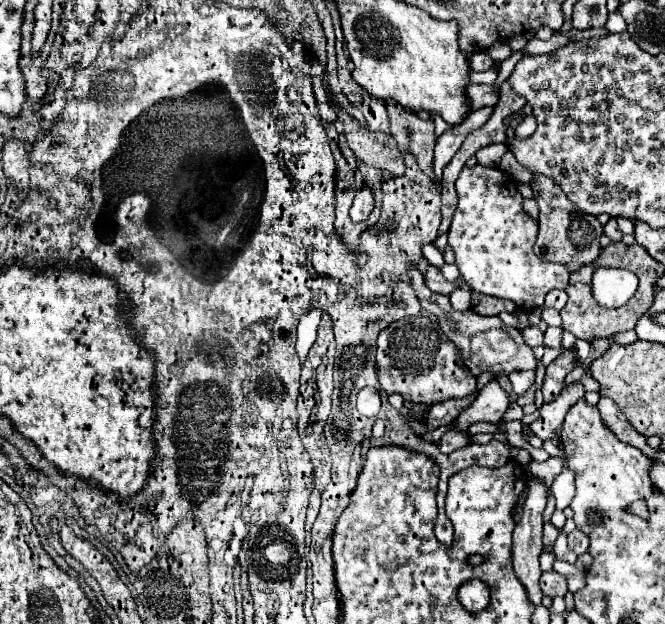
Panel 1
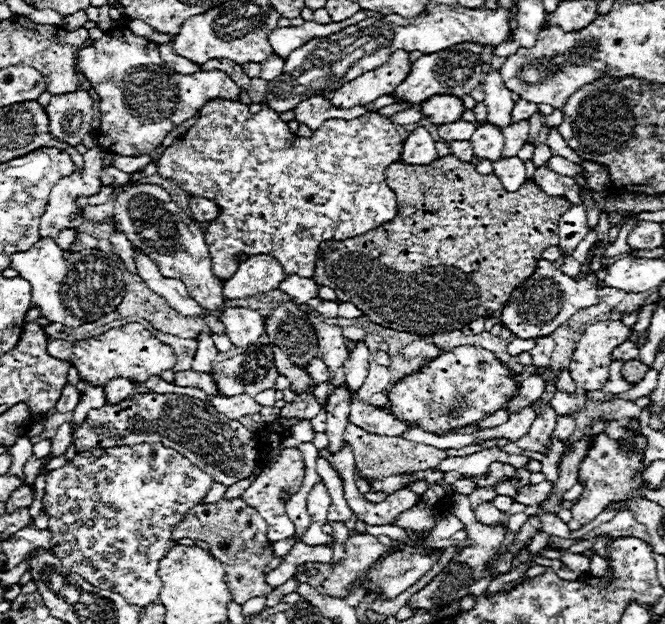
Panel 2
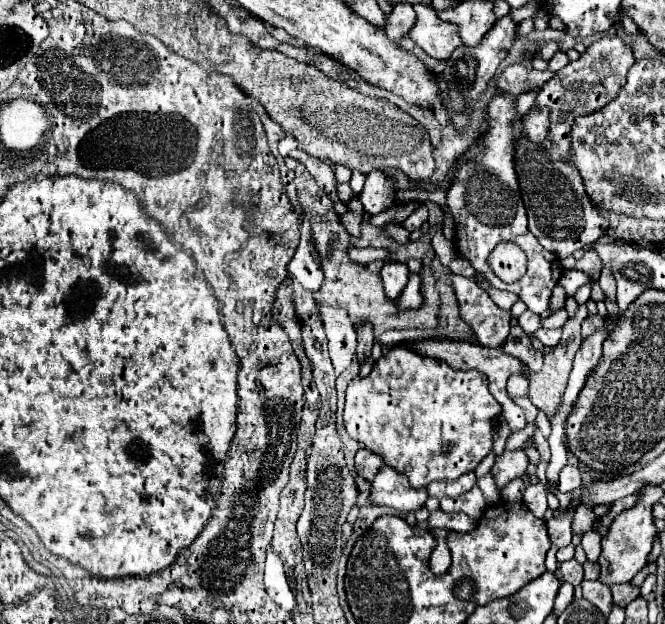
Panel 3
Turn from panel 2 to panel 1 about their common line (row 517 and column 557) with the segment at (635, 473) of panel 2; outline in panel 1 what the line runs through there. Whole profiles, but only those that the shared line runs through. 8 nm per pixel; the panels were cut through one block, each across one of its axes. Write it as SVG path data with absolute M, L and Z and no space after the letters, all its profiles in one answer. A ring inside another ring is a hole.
M554 570L544 572L540 578L540 588L542 588L544 596L550 596L550 598L564 596L566 594L566 578Z

